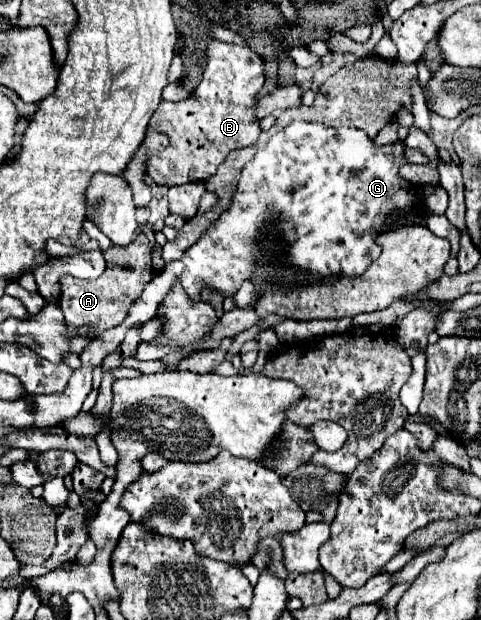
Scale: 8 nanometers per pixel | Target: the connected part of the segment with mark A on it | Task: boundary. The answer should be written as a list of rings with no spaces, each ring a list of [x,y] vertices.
[[[139,234],[129,246],[107,250],[107,268],[97,280],[75,280],[65,276],[61,280],[61,310],[69,330],[81,334],[97,334],[113,328],[125,320],[131,304],[141,296],[143,288],[151,282],[151,244],[145,234]]]

